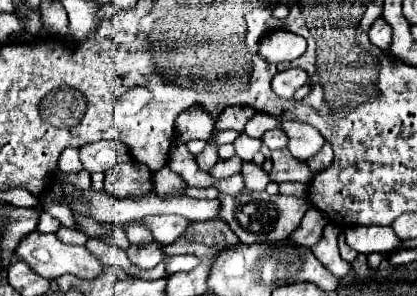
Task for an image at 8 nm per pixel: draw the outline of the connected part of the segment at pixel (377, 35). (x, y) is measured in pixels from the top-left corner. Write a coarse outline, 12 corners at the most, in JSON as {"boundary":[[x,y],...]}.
{"boundary":[[382,17],[368,31],[372,45],[386,53],[392,43],[392,27]]}

